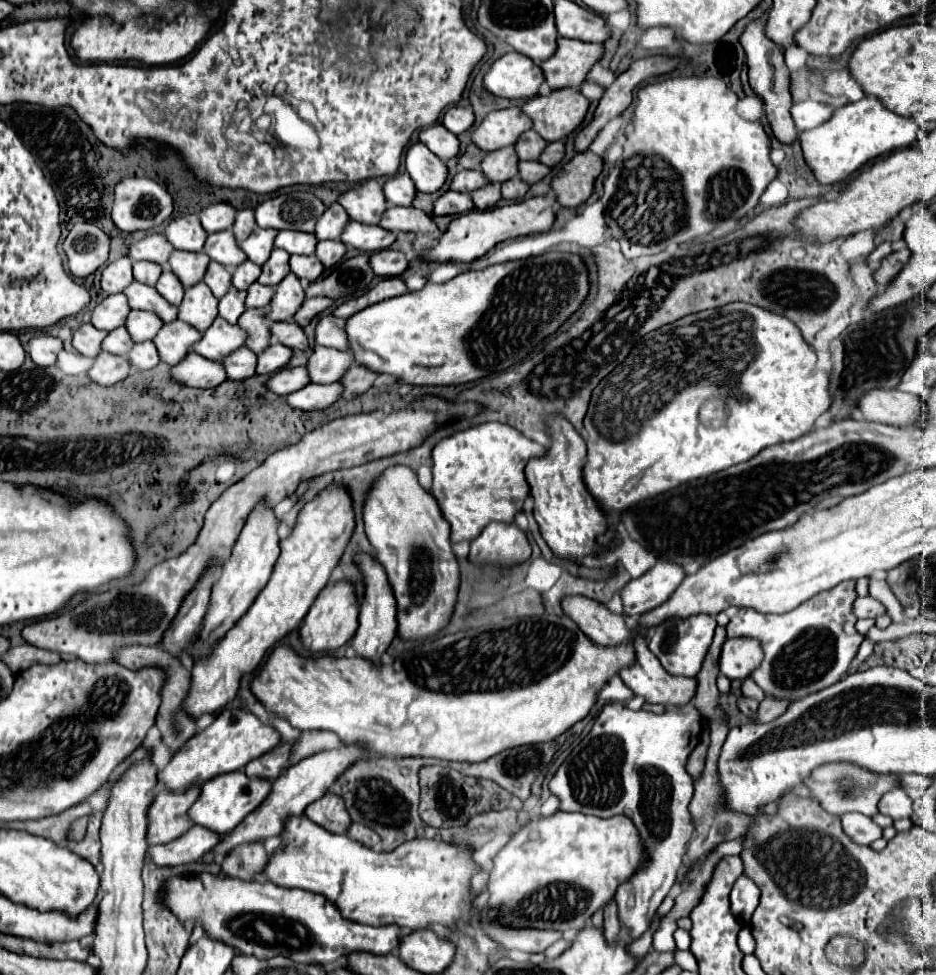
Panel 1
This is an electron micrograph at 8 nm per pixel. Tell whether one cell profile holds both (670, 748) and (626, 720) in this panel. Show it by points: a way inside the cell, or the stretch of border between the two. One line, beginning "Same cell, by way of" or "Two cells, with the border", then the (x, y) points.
Same cell, by way of (647, 725)

